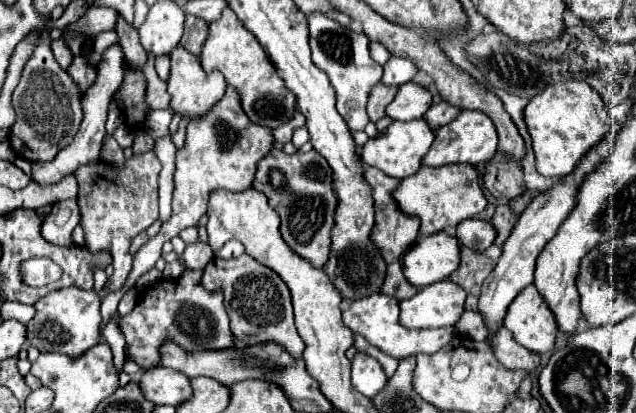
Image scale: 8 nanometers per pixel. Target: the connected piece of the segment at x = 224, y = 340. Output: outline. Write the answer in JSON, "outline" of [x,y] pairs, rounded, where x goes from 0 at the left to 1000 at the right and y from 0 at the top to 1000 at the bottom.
{"outline":[[[292,654],[289,668],[277,678],[248,678],[242,692],[230,697],[220,712],[217,736],[198,765],[186,770],[186,789],[192,794],[198,838],[195,867],[217,877],[226,896],[242,891],[248,881],[248,843],[270,818],[289,847],[314,847],[314,843],[362,843],[365,804],[358,794],[358,760],[352,746],[349,707],[327,707],[314,688],[318,654]]]}

